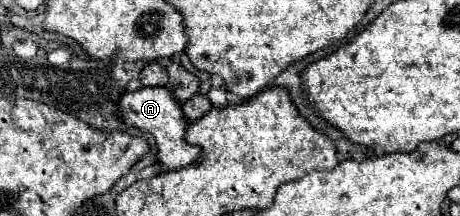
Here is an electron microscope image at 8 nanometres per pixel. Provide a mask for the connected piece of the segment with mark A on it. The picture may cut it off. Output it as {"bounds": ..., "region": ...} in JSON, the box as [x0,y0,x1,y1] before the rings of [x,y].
{"bounds":[115,88,199,172],"region":[[[139,88],[135,92],[125,92],[117,102],[115,114],[119,118],[123,118],[123,122],[127,126],[135,126],[135,128],[151,132],[155,136],[157,164],[161,166],[163,172],[189,166],[199,156],[199,146],[187,146],[187,142],[183,142],[183,134],[187,130],[185,126],[189,122],[183,118],[179,102],[175,102],[175,98],[171,98],[171,94],[167,94],[167,88]]]}

